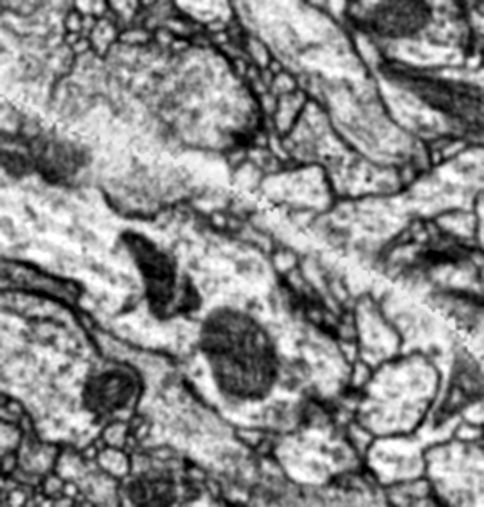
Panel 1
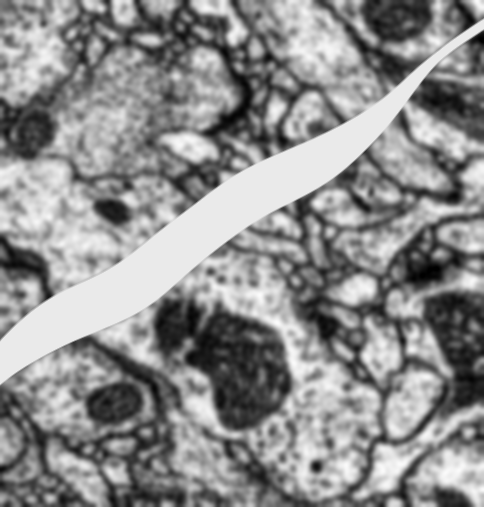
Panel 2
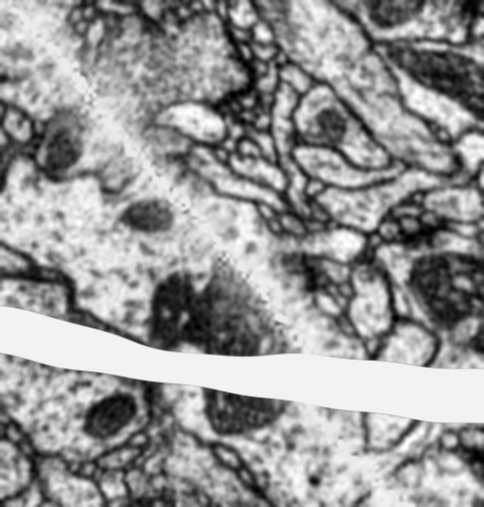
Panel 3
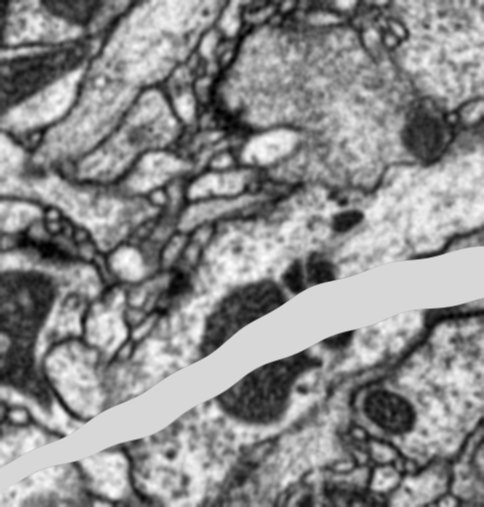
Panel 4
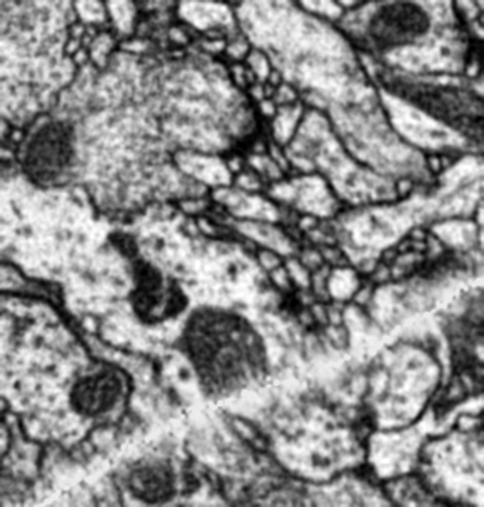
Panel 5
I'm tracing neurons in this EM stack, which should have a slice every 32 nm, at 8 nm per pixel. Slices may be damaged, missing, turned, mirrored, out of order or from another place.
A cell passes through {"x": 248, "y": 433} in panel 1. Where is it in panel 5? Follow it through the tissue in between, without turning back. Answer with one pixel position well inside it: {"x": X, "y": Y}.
{"x": 245, "y": 433}

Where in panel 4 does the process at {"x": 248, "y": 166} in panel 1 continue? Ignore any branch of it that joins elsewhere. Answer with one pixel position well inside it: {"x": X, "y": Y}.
{"x": 222, "y": 161}

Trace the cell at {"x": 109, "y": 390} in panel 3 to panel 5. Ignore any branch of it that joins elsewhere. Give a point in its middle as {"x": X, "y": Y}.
{"x": 21, "y": 348}

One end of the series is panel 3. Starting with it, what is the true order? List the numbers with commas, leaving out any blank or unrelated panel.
3, 2, 4, 5, 1

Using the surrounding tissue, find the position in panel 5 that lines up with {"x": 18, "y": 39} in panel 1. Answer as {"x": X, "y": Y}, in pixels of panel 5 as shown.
{"x": 18, "y": 46}

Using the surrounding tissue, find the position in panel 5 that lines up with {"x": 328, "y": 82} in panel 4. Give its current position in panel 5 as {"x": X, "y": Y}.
{"x": 139, "y": 108}

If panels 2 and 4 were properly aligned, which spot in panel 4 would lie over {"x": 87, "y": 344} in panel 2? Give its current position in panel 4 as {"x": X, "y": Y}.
{"x": 418, "y": 352}

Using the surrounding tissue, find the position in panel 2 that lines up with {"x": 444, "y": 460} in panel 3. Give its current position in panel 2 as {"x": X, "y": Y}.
{"x": 462, "y": 448}

